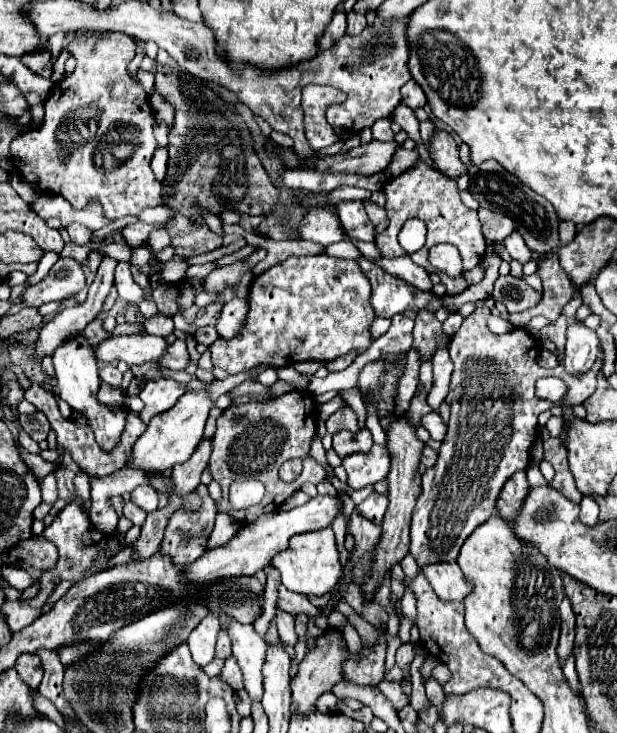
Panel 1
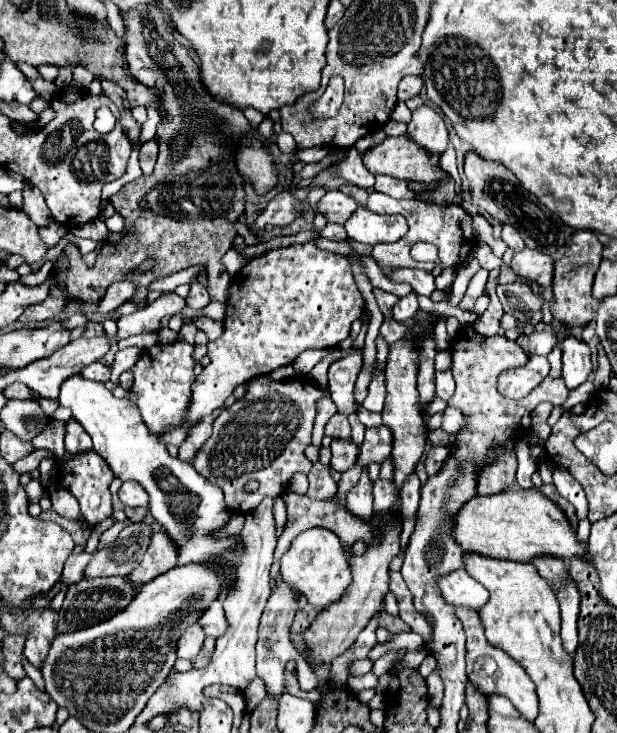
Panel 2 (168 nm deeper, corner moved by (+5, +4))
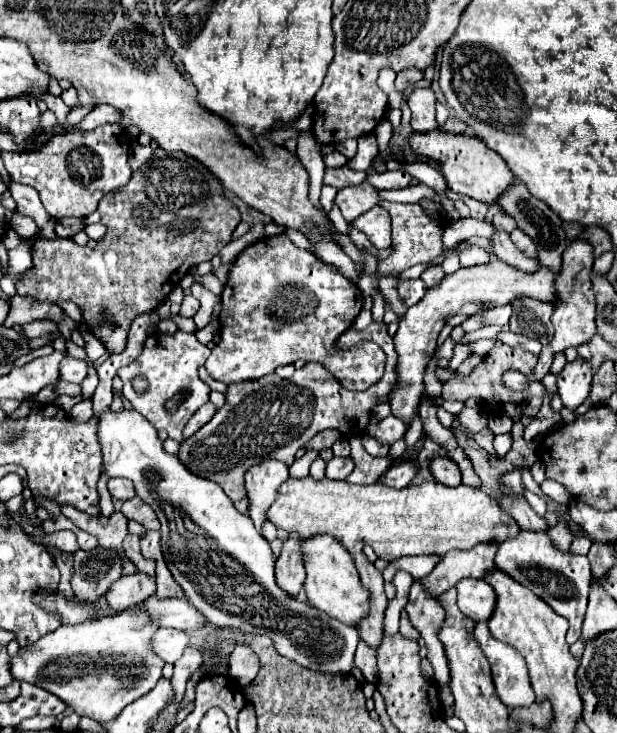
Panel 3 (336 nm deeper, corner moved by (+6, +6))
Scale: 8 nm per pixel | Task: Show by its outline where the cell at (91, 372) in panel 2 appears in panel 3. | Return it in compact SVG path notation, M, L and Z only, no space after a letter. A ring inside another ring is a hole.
M66 356L62 360L62 364L60 364L60 378L62 380L82 384L82 380L86 378L86 374L88 374L88 364L84 360L76 360L76 358Z

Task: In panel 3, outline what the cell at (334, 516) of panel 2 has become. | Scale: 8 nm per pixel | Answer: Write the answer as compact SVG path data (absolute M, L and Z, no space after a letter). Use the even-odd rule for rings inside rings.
M288 478L280 486L274 504L268 508L268 520L288 534L300 534L300 540L314 534L332 534L352 554L360 582L370 592L370 610L368 618L360 622L360 638L372 648L382 642L382 618L388 600L384 594L382 572L366 560L362 552L364 546L370 546L378 558L396 560L412 554L444 556L450 550L472 550L476 544L488 542L498 546L504 538L520 534L516 520L482 490L462 484L450 488L440 482L422 482L394 490L380 482L370 486L354 486L330 478Z

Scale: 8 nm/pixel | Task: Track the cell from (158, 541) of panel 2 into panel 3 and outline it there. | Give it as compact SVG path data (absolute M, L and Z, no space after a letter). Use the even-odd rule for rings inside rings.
M136 570L132 574L126 574L120 580L116 580L108 588L106 600L112 610L124 610L140 600L146 600L154 592L156 592L156 576Z

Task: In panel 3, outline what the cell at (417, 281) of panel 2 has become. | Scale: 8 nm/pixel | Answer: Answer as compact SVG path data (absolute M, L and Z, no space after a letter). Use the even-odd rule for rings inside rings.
M430 266L430 268L426 268L426 270L422 272L422 276L420 276L420 280L422 280L426 286L436 286L442 278L444 278L444 272L442 272L440 266Z

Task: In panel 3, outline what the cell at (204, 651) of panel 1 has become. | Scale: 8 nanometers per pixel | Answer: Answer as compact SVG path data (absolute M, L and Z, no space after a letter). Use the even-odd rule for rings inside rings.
M162 628L156 632L152 638L152 648L154 652L164 660L174 664L176 660L182 658L184 650L188 646L188 636L182 630L172 630L172 628Z

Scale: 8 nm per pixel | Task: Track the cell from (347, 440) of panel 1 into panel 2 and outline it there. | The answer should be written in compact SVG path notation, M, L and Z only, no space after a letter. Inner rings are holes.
M333 440L331 444L331 468L337 472L347 472L357 462L357 446L351 440Z

